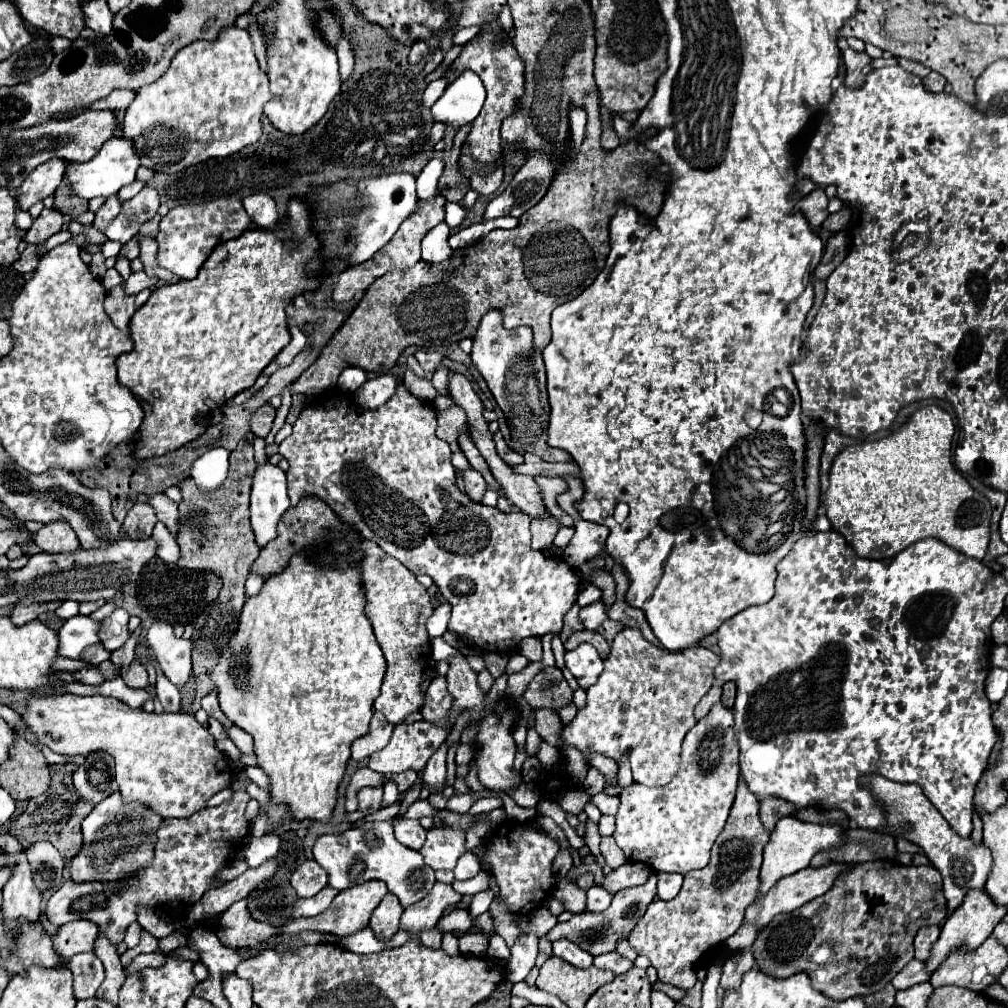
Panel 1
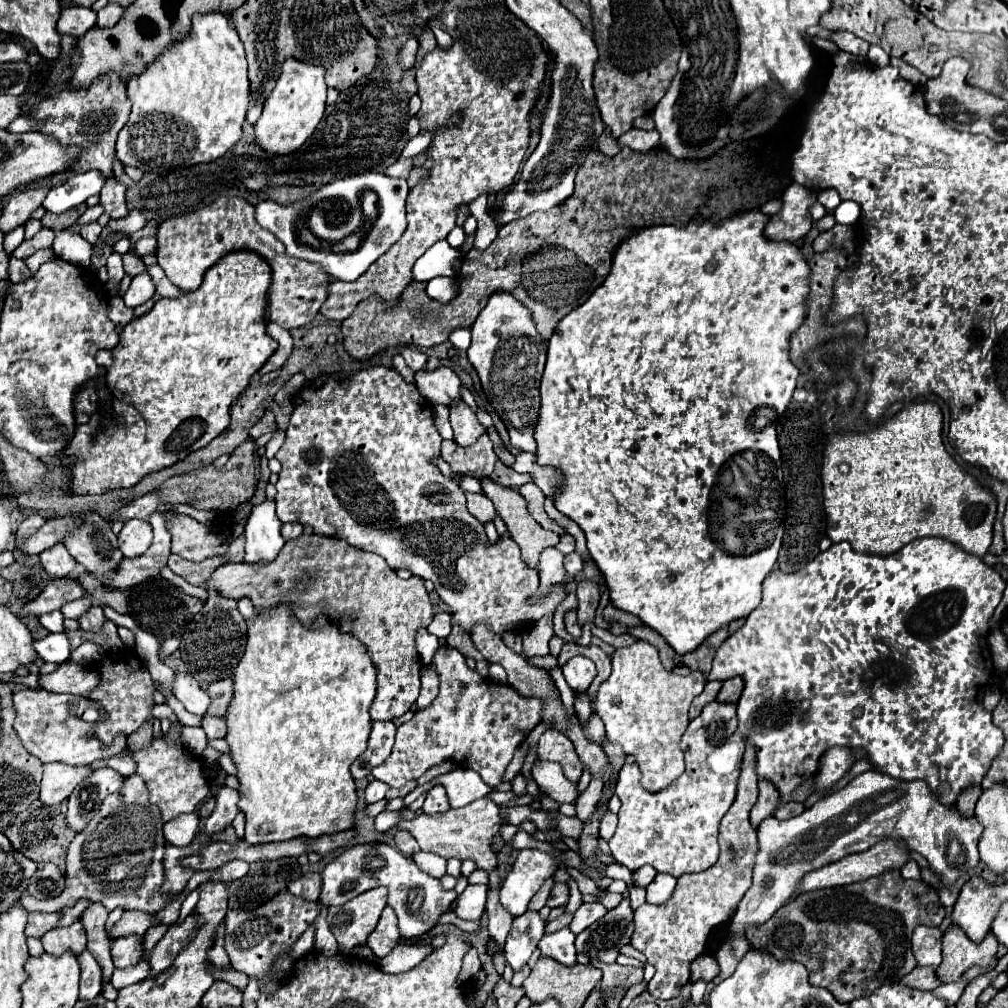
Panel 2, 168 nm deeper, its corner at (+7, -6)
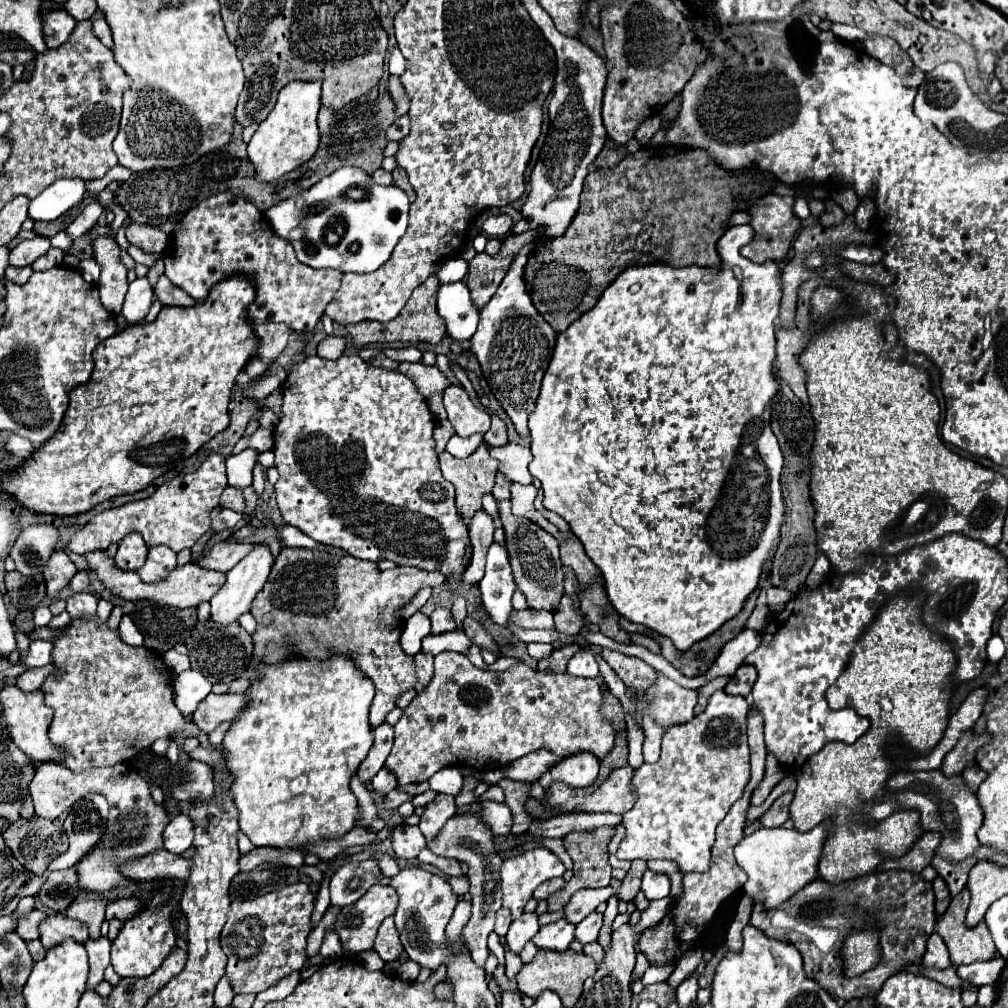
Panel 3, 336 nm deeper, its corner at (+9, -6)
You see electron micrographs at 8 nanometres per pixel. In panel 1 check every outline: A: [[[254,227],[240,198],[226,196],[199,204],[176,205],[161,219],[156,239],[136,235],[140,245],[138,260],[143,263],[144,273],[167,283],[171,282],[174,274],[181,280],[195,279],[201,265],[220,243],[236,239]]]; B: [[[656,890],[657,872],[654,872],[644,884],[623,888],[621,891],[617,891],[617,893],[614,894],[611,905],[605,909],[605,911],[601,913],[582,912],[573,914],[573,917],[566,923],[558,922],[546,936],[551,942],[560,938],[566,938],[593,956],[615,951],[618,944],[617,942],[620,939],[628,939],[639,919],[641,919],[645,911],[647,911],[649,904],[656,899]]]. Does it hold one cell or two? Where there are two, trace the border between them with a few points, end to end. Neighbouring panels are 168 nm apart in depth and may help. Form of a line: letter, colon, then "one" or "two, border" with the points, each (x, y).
A: two, border (156, 239), (158, 264), (174, 273)
B: one

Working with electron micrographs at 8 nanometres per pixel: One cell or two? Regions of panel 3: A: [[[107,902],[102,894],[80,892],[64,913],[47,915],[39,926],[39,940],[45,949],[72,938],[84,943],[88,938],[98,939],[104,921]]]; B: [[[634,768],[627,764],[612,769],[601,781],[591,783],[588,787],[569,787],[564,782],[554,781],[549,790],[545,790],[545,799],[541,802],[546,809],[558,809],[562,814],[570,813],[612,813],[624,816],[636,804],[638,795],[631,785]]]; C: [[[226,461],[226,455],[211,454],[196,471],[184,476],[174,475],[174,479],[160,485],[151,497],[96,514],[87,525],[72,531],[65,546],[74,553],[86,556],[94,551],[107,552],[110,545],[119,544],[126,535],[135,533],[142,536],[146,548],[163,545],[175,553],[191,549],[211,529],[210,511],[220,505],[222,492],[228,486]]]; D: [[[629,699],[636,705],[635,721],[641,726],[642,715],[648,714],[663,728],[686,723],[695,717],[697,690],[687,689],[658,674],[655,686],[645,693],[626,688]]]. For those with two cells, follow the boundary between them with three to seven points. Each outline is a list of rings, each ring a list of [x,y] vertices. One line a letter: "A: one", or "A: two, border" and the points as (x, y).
A: two, border (64, 912), (70, 918), (81, 921), (87, 927), (89, 937)
B: one
C: one
D: one

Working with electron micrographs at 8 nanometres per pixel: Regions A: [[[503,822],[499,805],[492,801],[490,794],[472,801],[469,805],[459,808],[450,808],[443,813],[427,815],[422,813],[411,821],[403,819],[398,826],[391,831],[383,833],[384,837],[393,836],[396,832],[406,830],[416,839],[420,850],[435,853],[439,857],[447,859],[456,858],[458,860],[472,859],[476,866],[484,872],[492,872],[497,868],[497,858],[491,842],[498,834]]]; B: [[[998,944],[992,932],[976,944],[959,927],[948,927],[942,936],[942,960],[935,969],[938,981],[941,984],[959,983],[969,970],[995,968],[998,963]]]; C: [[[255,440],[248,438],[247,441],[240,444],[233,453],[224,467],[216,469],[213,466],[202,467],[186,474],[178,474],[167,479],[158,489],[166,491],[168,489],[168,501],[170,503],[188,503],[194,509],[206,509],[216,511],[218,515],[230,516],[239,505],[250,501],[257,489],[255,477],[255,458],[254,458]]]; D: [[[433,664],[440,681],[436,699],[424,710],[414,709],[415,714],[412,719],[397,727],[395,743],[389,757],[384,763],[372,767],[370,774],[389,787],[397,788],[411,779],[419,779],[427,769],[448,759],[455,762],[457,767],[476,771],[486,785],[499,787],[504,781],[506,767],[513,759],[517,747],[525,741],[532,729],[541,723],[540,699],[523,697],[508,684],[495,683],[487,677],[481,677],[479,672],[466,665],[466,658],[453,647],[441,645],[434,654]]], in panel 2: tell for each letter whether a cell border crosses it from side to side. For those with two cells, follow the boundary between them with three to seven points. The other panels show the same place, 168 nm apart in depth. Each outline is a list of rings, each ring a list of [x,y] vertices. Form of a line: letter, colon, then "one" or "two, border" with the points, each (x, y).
A: one
B: one
C: one
D: one

